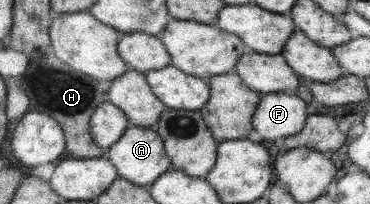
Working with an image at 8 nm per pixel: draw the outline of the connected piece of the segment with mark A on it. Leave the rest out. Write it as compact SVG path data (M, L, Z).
M130 124L120 135L120 138L116 139L116 142L113 142L112 146L105 150L104 156L116 169L118 177L145 188L152 184L160 174L164 174L164 172L171 169L162 139L153 127L141 127Z

